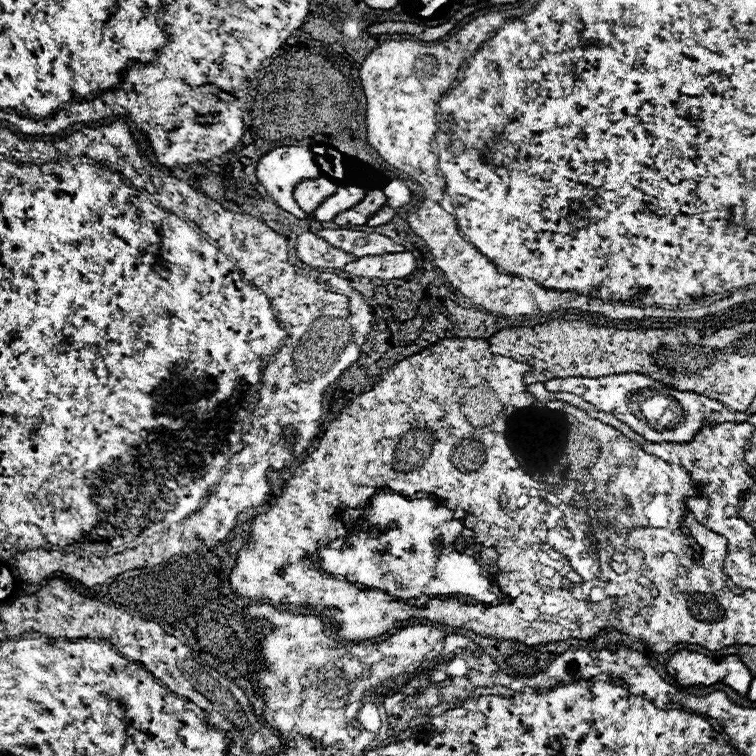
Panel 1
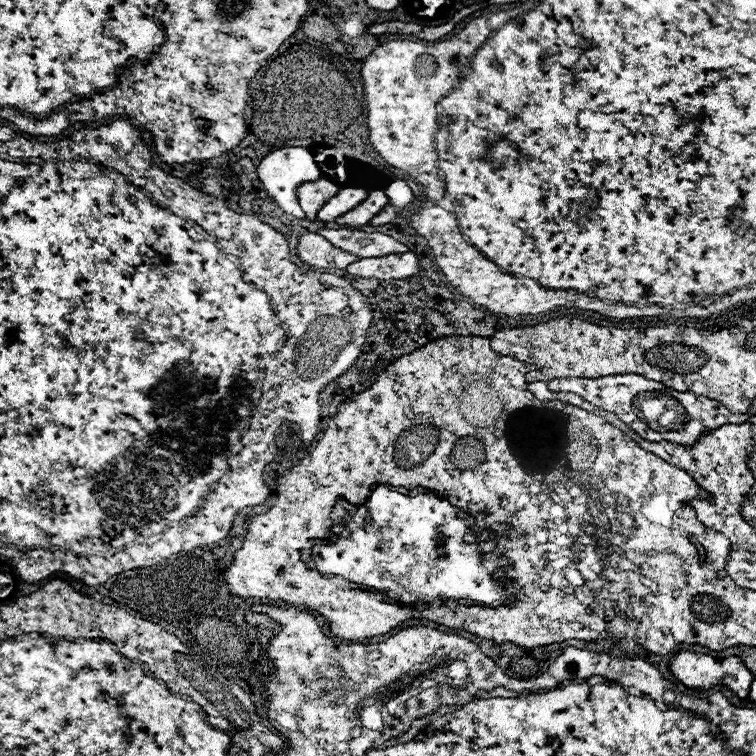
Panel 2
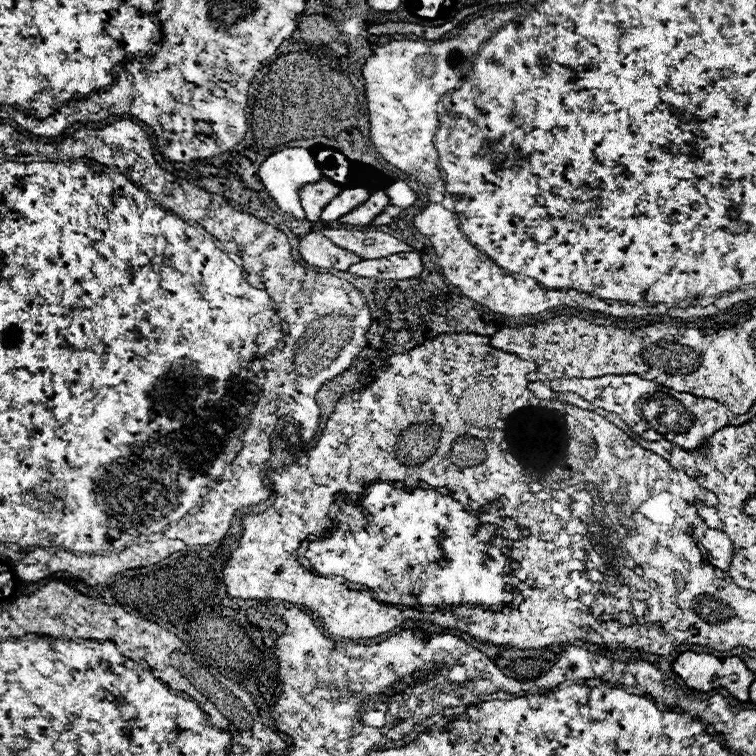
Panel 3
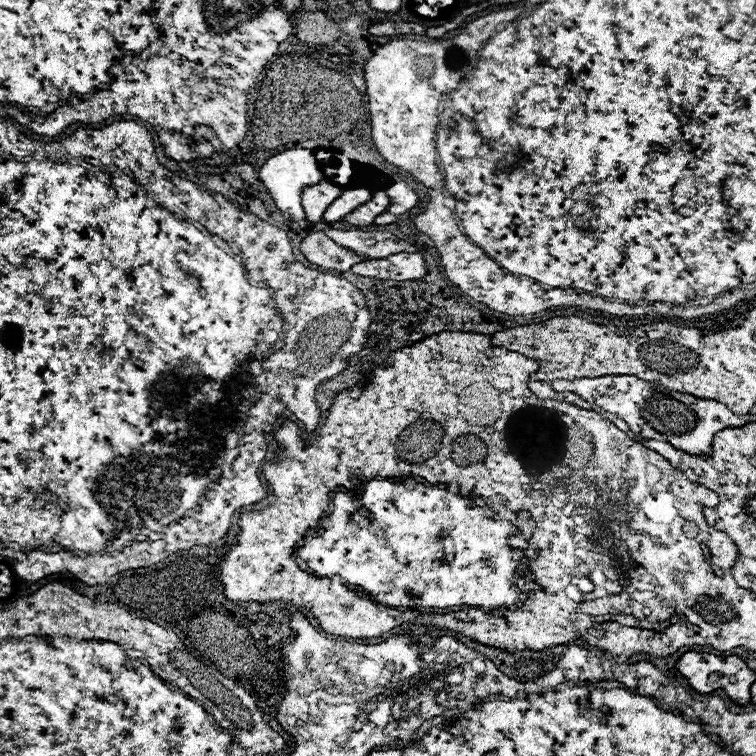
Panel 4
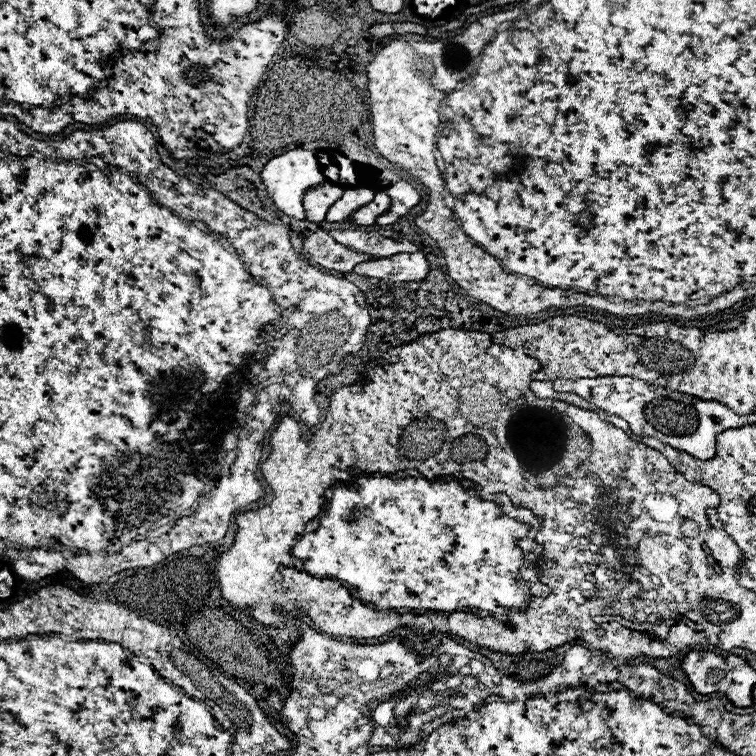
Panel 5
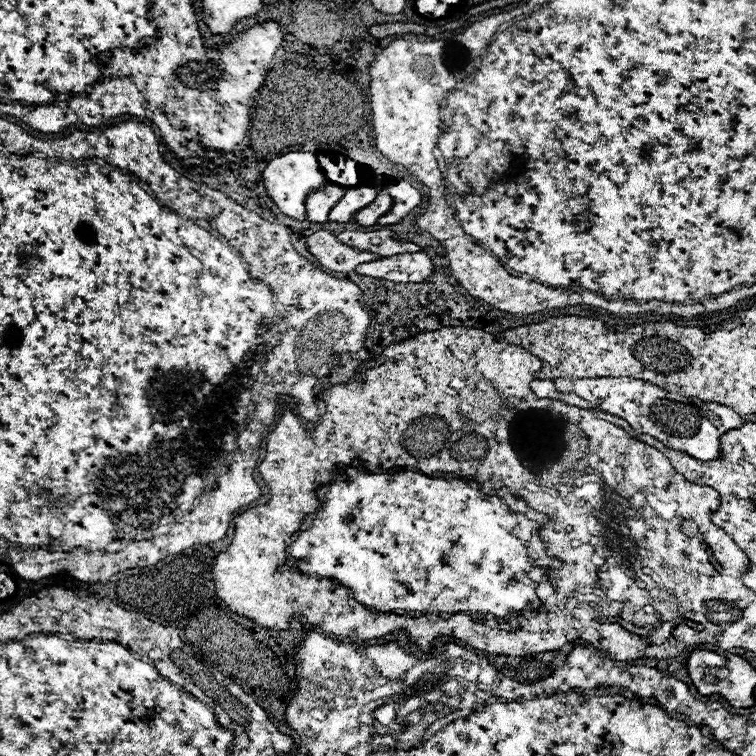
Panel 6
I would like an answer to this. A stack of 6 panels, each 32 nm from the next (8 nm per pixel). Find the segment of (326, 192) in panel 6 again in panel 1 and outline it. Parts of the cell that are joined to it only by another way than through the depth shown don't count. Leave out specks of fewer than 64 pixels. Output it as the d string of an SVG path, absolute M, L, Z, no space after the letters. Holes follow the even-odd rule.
M324 176L314 180L300 180L294 188L294 200L306 214L312 214L314 208L318 208L322 200L326 200L326 196L334 194L334 190L336 190L336 184Z

